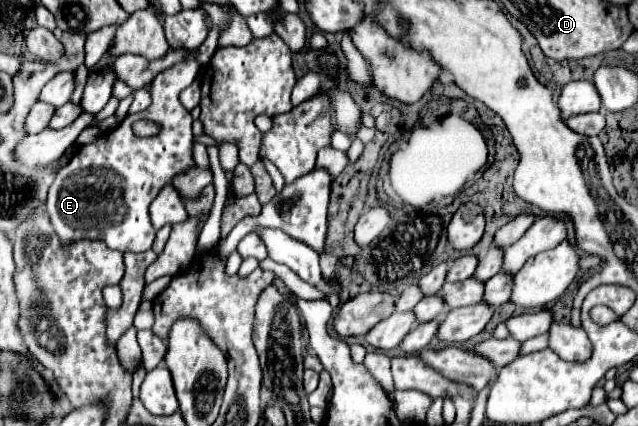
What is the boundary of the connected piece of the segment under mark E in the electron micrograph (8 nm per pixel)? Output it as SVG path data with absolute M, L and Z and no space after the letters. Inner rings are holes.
M185 57L179 65L171 65L171 69L165 69L163 73L159 73L153 83L151 83L151 105L141 111L141 113L133 113L127 115L119 127L115 127L109 133L103 133L95 143L89 145L81 145L77 147L77 151L73 153L71 161L67 163L67 167L63 167L51 189L47 195L47 211L49 211L49 219L53 229L57 231L61 243L63 241L79 241L79 239L101 239L107 243L107 247L117 249L117 251L147 251L153 245L155 239L155 229L149 223L149 205L151 201L157 197L157 193L163 189L163 185L171 183L171 179L179 173L183 173L185 169L193 167L193 157L191 157L191 145L193 145L193 131L191 131L191 113L181 105L179 101L179 93L183 89L187 89L193 79L197 77L201 65L199 61ZM141 117L153 117L155 123L161 123L161 133L155 137L137 137L131 129L131 125L135 121L139 121Z

